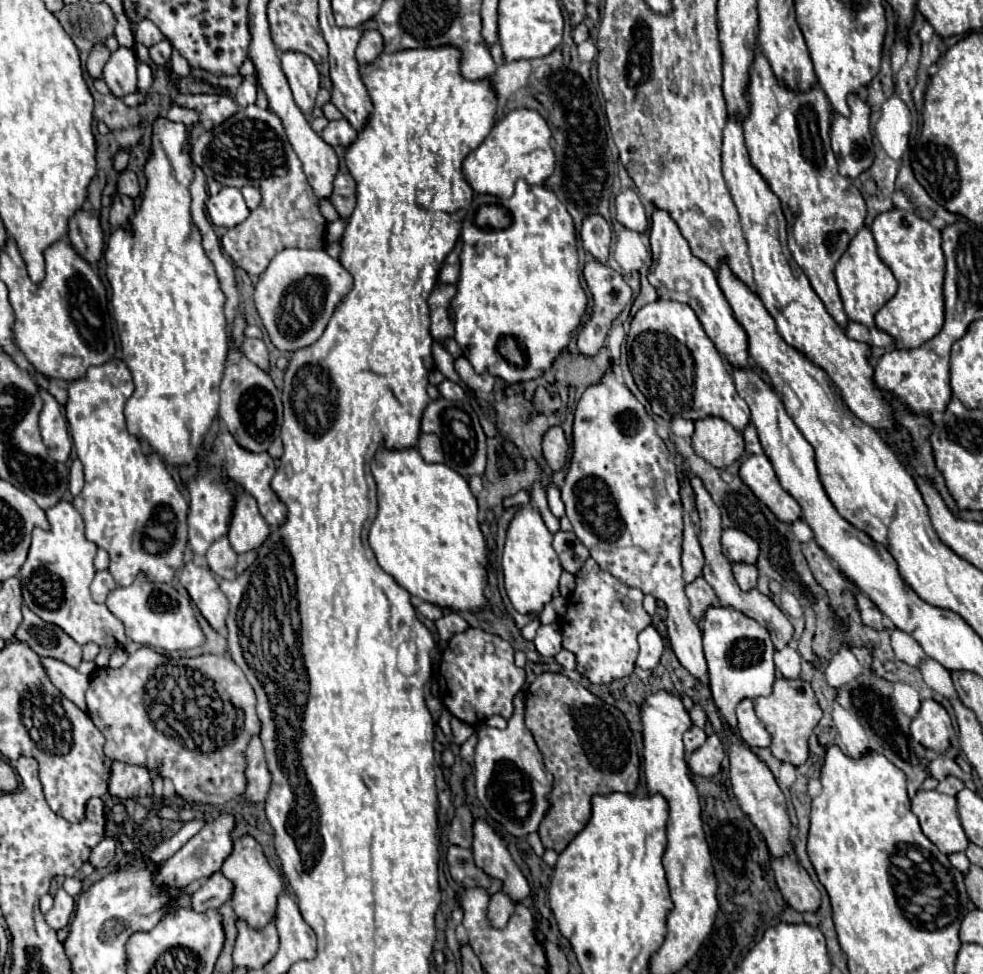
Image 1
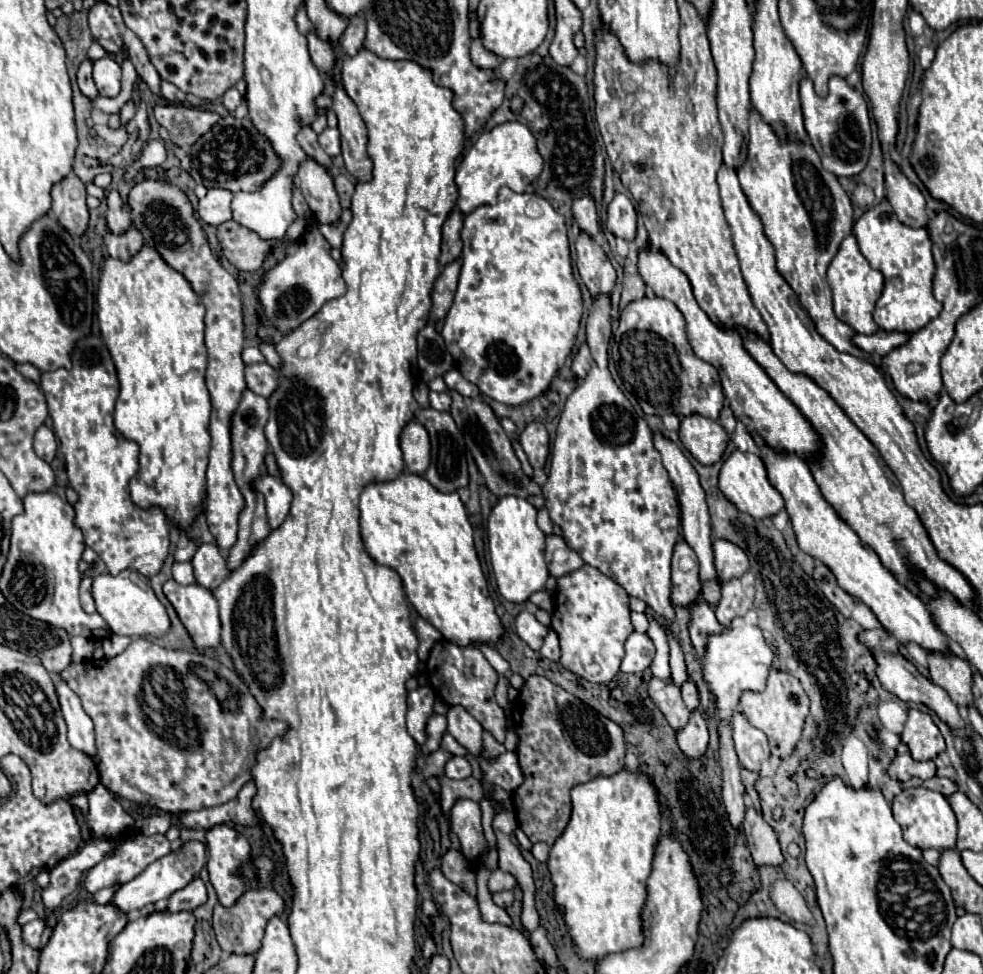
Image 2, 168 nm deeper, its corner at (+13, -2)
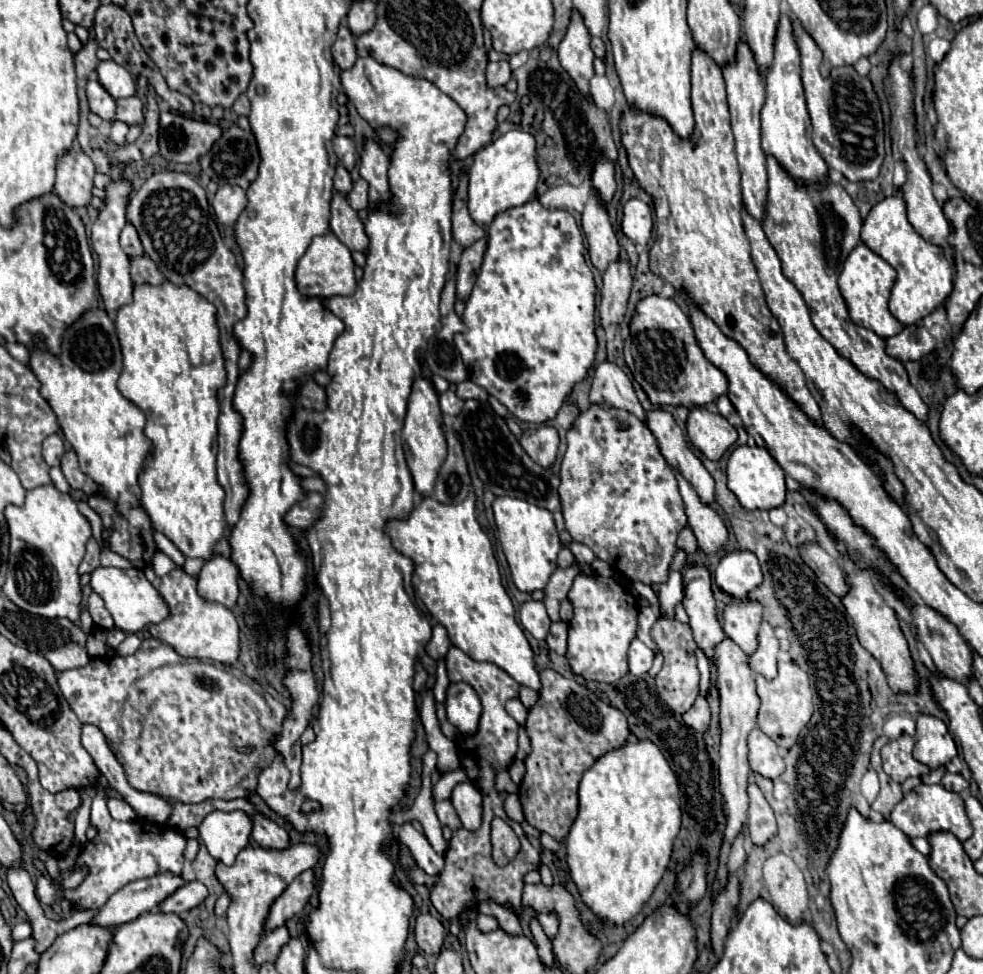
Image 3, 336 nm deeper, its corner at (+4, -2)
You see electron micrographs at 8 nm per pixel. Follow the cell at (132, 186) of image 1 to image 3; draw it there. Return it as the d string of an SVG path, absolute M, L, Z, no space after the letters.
M127 223L121 231L121 247L129 257L131 255L143 255L143 245L141 245L141 241L137 237L137 231L131 223Z

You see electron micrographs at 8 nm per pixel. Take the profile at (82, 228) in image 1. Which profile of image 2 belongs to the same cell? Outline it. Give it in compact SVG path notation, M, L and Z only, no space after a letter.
M70 171L64 179L52 187L52 211L66 231L80 237L88 227L88 207L86 207L86 185L80 177Z

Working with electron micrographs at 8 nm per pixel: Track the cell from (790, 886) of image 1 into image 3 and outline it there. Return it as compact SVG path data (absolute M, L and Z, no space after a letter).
M749 785L749 811L747 811L747 829L755 845L763 847L767 845L769 839L775 837L777 833L777 823L775 815L765 801L761 789L757 785Z

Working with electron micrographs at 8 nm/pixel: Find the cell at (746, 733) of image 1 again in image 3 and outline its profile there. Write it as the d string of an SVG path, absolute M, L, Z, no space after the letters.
M755 727L749 733L747 747L749 747L749 765L755 773L761 773L767 779L777 779L783 773L785 763L779 747L759 727Z

